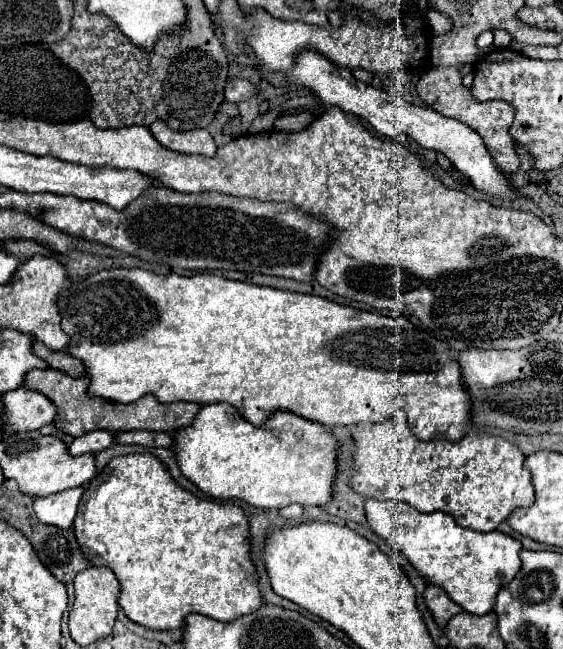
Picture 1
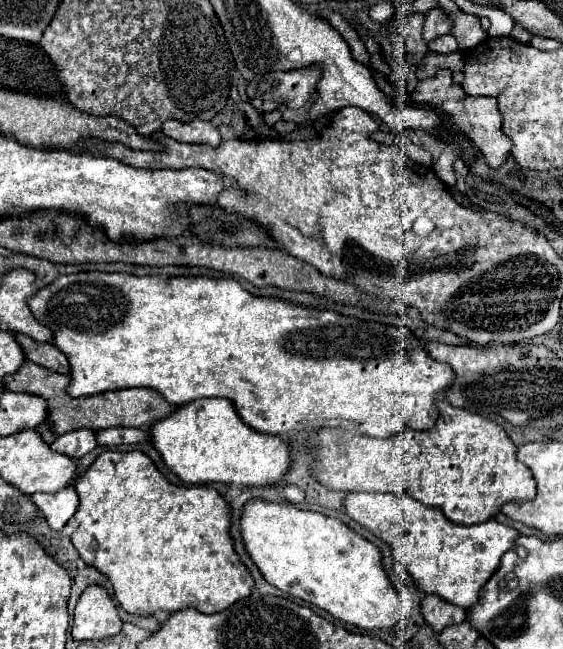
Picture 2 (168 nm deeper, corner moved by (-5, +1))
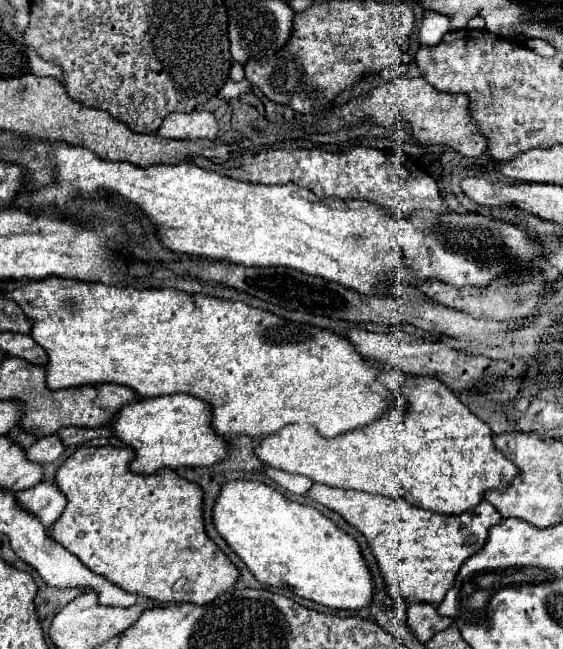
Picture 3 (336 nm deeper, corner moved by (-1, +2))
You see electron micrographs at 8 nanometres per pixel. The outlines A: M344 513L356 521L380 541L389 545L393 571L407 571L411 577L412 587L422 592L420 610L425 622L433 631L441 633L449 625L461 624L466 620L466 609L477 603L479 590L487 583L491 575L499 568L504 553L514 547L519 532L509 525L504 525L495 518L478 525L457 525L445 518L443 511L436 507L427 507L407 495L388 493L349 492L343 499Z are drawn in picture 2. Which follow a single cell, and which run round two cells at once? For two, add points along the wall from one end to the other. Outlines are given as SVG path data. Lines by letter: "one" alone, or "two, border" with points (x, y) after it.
A: two, border (422, 594), (436, 594), (452, 604), (461, 606), (465, 610)

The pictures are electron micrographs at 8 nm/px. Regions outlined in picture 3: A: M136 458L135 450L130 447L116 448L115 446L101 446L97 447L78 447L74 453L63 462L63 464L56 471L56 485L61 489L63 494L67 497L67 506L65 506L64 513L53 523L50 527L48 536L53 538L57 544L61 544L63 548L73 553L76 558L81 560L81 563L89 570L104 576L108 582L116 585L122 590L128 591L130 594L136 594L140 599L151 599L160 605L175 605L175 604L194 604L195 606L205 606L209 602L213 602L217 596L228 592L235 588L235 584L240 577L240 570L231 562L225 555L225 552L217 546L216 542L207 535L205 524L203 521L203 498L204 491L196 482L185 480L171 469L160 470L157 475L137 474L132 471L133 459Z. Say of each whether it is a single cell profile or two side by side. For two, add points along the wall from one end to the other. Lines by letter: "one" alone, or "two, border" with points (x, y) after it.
A: one

